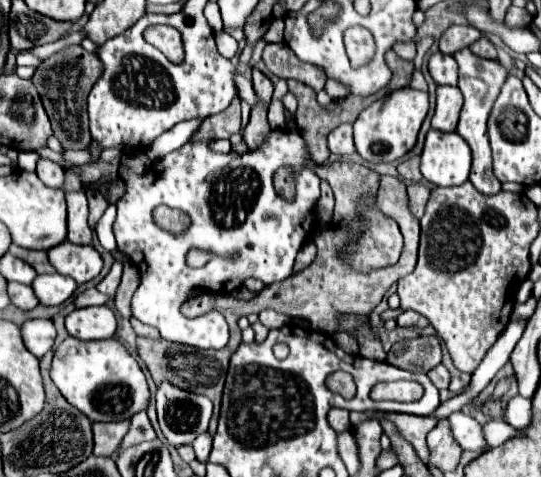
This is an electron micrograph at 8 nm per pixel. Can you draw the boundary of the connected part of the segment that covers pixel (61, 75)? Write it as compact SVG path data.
M69 46L51 58L43 60L33 76L33 84L43 100L47 116L53 126L53 136L65 150L81 150L91 144L89 122L87 122L87 96L101 74L101 62L95 54L85 52L81 46Z

